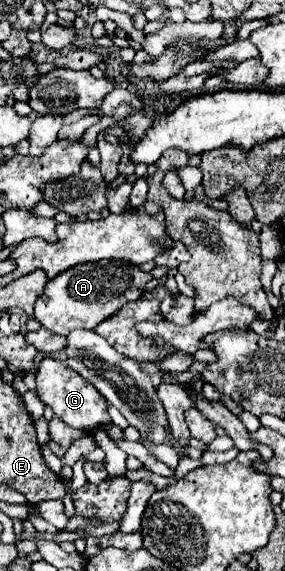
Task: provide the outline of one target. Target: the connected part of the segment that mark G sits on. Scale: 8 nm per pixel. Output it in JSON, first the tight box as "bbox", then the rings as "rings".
{"bbox":[36,357,112,429],"rings":[[[46,357],[38,365],[38,371],[36,371],[36,391],[38,391],[40,399],[46,405],[50,405],[54,409],[54,413],[64,423],[68,423],[70,427],[82,425],[80,429],[96,429],[96,427],[108,425],[112,421],[110,415],[108,415],[108,403],[96,391],[96,387],[92,387],[92,383],[88,383],[86,379],[82,379],[80,375],[76,375],[76,371],[72,371],[70,367],[66,367],[62,361],[56,361],[52,357]]]}

